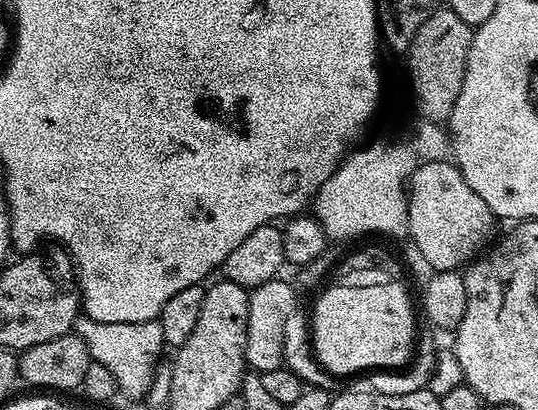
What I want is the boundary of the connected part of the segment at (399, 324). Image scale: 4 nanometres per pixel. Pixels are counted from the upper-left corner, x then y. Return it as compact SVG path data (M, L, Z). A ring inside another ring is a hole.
M381 281L385 283L367 283L364 287L329 287L320 292L317 304L313 307L313 347L317 350L317 359L333 375L353 375L356 371L369 371L372 367L401 367L413 351L413 303L409 300L409 291L401 281Z

